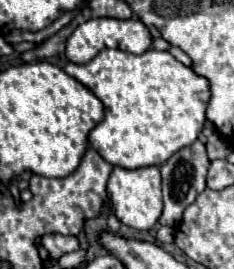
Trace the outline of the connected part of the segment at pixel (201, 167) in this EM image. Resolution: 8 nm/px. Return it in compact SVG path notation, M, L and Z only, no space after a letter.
M196 141L192 147L178 151L176 155L172 155L172 159L168 159L168 163L164 163L160 167L160 171L162 171L162 195L164 195L164 209L162 209L160 225L168 225L172 229L178 229L178 225L182 223L184 209L188 205L192 205L194 199L206 189L208 167L210 167L210 161L208 161L206 149L200 141Z

